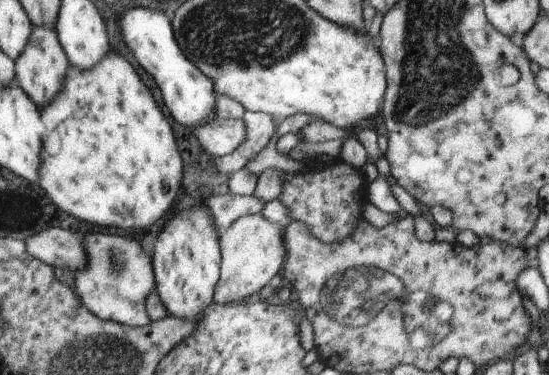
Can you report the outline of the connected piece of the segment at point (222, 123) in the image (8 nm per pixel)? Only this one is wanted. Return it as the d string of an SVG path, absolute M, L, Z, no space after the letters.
M240 118L216 119L192 131L204 151L216 158L236 151L246 141L246 125Z

